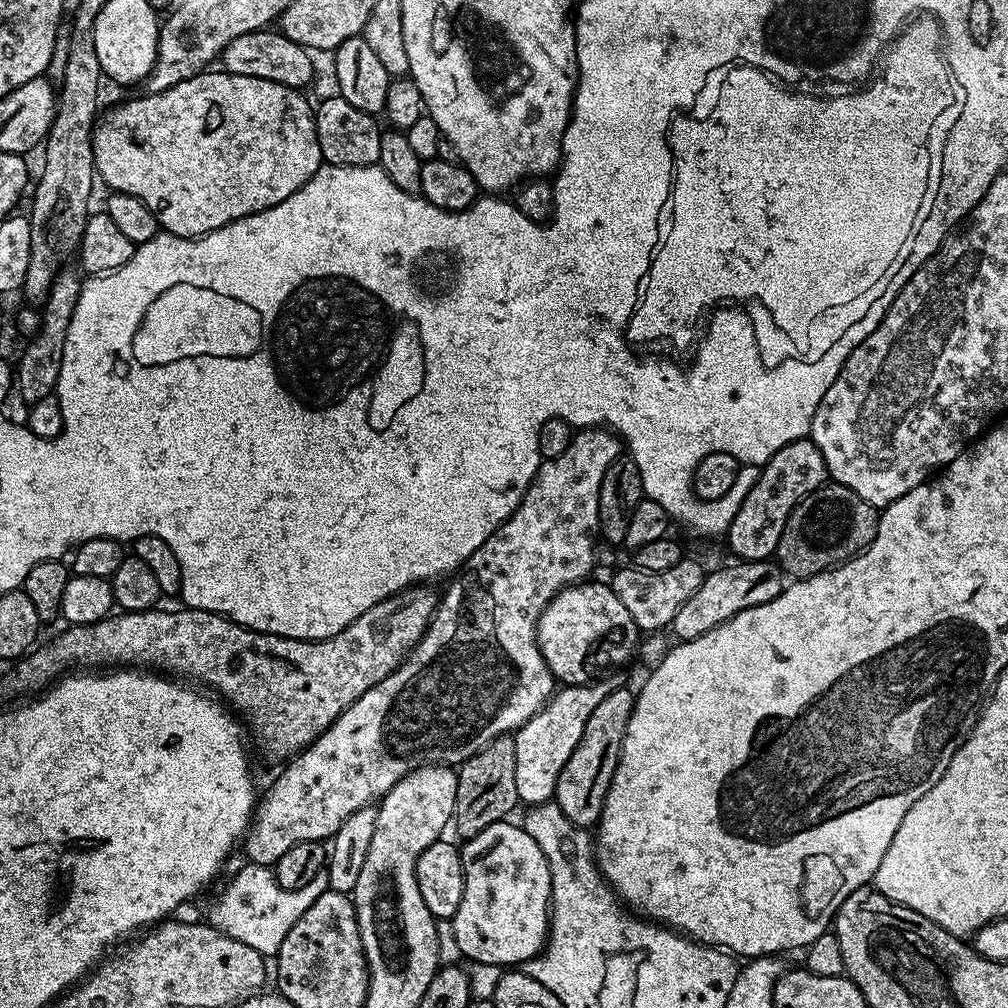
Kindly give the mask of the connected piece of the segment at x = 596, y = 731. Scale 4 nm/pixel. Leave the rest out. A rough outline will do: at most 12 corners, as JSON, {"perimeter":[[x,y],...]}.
{"perimeter":[[636,692],[590,714],[558,774],[554,802],[577,828],[599,825]]}

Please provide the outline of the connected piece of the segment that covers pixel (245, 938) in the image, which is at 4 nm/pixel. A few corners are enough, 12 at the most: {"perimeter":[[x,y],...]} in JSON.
{"perimeter":[[261,865],[229,882],[213,929],[275,957],[328,873],[296,892],[264,892]]}

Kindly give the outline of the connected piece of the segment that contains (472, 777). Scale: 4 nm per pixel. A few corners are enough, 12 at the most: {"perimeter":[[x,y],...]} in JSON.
{"perimeter":[[494,738],[459,765],[461,841],[518,808],[516,741]]}

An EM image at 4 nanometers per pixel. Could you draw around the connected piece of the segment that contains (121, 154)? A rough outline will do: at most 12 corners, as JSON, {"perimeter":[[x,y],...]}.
{"perimeter":[[223,70],[103,113],[96,172],[173,236],[322,167],[297,89]]}

